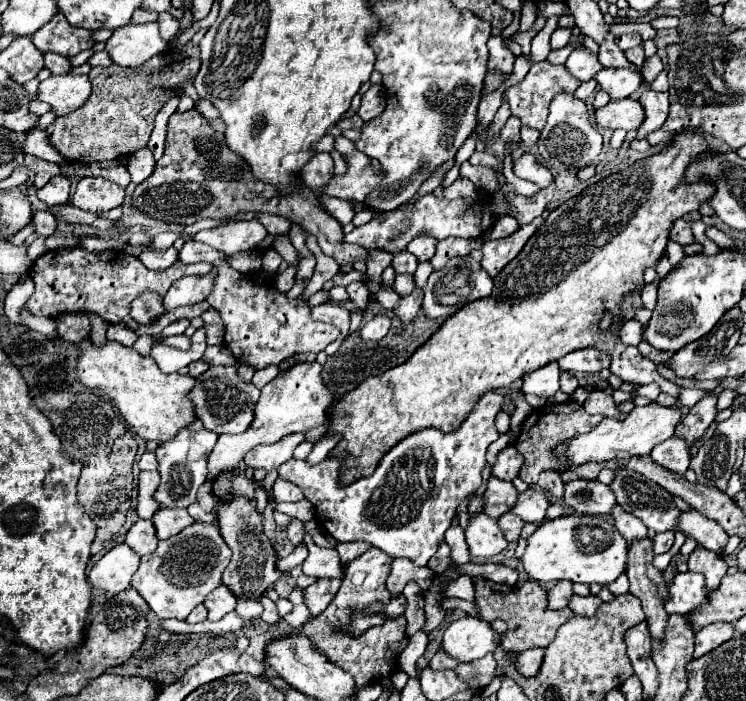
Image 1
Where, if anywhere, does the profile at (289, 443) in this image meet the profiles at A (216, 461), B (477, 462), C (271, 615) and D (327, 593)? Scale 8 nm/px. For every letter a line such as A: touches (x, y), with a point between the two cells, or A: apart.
A: touches (272, 443)
B: touches (283, 462)
C: apart
D: apart

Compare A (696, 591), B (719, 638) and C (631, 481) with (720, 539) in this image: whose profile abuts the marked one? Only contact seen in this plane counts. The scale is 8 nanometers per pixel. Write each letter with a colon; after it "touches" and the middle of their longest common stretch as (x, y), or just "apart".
A: apart
B: apart
C: touches (677, 521)

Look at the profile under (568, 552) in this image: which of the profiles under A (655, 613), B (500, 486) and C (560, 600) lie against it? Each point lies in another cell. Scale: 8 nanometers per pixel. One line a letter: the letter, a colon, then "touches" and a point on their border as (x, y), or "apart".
A: touches (627, 558)
B: apart
C: touches (563, 579)

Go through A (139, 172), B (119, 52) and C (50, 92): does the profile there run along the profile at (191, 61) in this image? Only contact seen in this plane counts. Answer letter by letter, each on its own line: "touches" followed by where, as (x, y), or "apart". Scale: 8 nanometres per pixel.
A: touches (137, 151)
B: touches (138, 65)
C: touches (84, 103)

